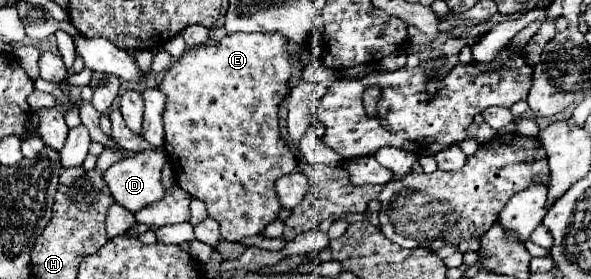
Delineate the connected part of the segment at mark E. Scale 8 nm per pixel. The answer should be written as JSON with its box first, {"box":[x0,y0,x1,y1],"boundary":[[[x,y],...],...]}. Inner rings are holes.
{"box":[158,33,296,241],"boundary":[[[234,33],[218,45],[186,51],[158,87],[168,97],[164,149],[176,183],[206,203],[208,217],[218,221],[220,235],[228,241],[260,235],[282,211],[274,183],[296,167],[278,127],[278,107],[288,95],[290,71],[286,37]]]}

